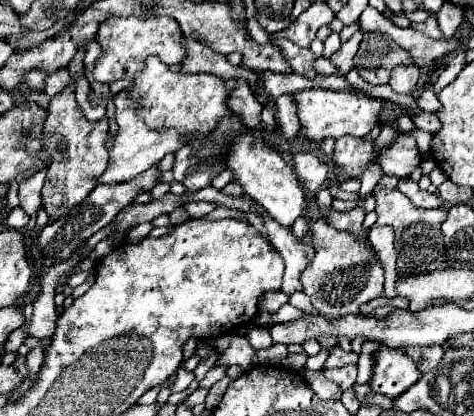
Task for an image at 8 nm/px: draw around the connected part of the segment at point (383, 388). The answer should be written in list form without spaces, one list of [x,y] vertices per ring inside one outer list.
[[[385,345],[379,347],[373,359],[373,381],[371,387],[377,393],[387,395],[389,399],[397,399],[411,385],[415,385],[423,373],[417,365],[405,355],[403,349],[389,349]]]

